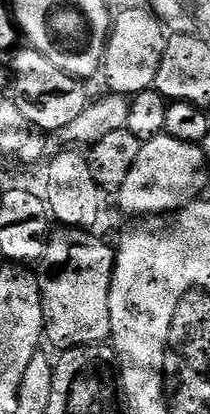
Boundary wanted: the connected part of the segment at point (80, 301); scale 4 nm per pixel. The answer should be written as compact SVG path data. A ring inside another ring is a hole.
M61 227L49 236L47 253L43 253L37 280L45 310L44 338L58 352L70 347L96 347L110 342L111 283L115 251L92 230ZM41 270L41 271L40 271Z

